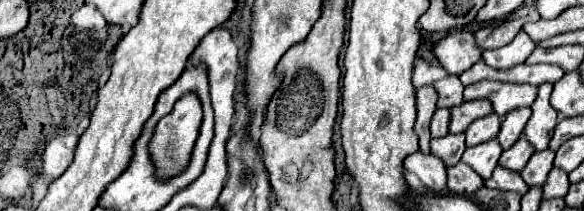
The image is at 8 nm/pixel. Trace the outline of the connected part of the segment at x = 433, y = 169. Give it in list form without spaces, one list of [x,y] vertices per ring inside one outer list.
[[[418,150],[404,160],[404,168],[414,172],[428,188],[428,192],[436,192],[436,194],[446,192],[446,166],[438,156],[422,154]]]

